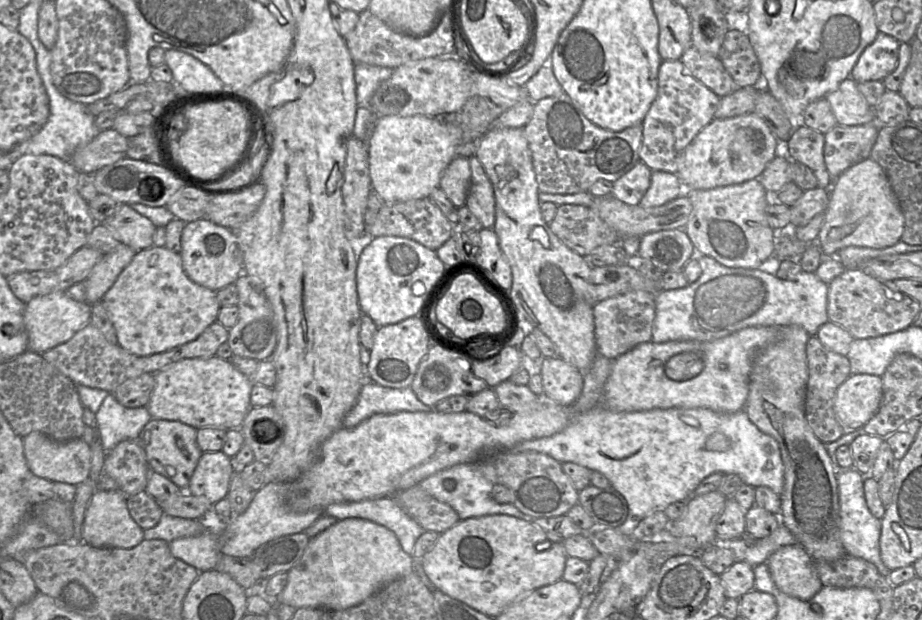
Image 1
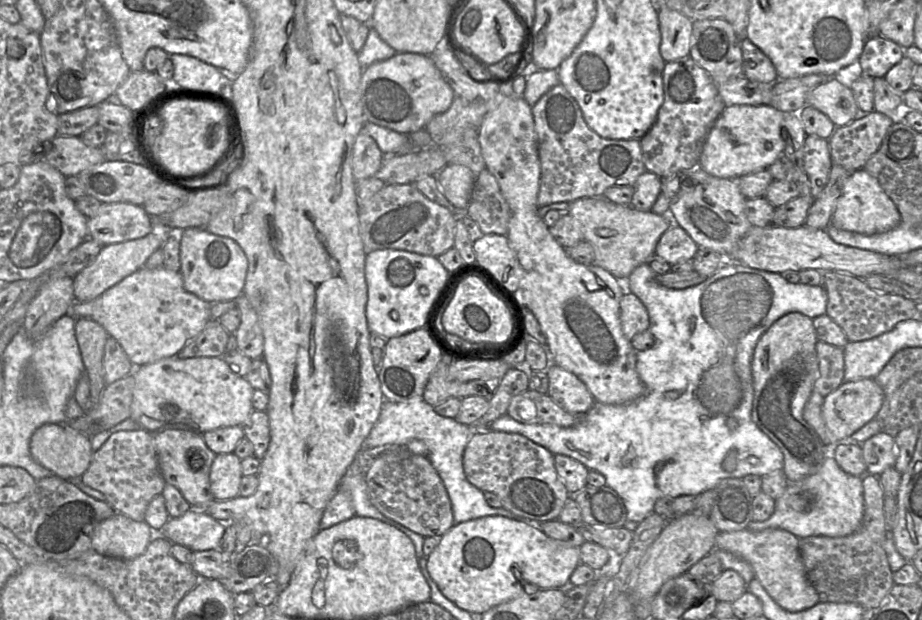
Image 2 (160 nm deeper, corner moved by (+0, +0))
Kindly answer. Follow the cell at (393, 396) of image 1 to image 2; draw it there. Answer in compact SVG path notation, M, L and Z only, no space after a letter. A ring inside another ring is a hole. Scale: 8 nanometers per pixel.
M413 397L399 403L384 401L377 422L363 441L361 449L353 462L347 468L340 486L340 488L346 488L350 493L355 515L377 519L398 529L412 541L417 559L425 557L422 551L425 537L382 515L370 502L365 481L366 469L376 456L385 450L404 448L410 440L419 440L425 444L427 448L426 457L438 473L447 491L452 507L454 524L486 516L503 516L540 529L540 525L543 522L517 516L504 508L492 508L489 506L485 500L484 493L466 479L463 469L463 454L473 431L470 426L463 425L455 419L438 415L433 407L426 403L422 397Z

